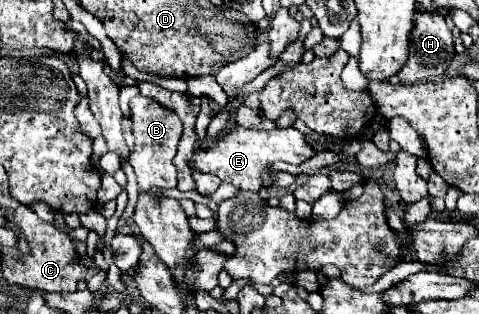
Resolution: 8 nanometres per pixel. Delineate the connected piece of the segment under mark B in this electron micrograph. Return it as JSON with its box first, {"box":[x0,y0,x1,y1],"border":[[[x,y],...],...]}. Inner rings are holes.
{"box":[129,95,183,199],"border":[[[143,95],[131,99],[131,123],[135,135],[135,151],[129,157],[129,165],[137,175],[137,191],[139,195],[145,193],[153,199],[159,199],[161,197],[159,189],[177,187],[177,171],[173,165],[173,157],[177,153],[183,125],[171,109],[165,109],[155,99]]]}

